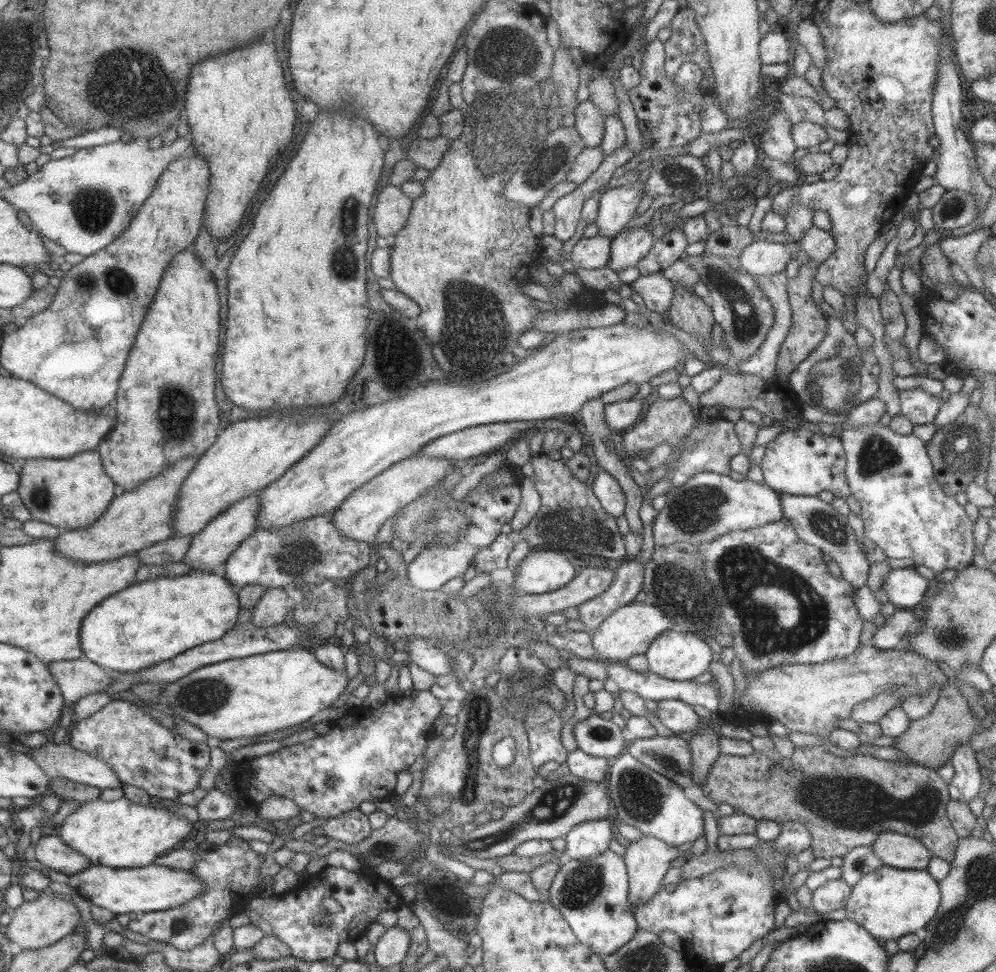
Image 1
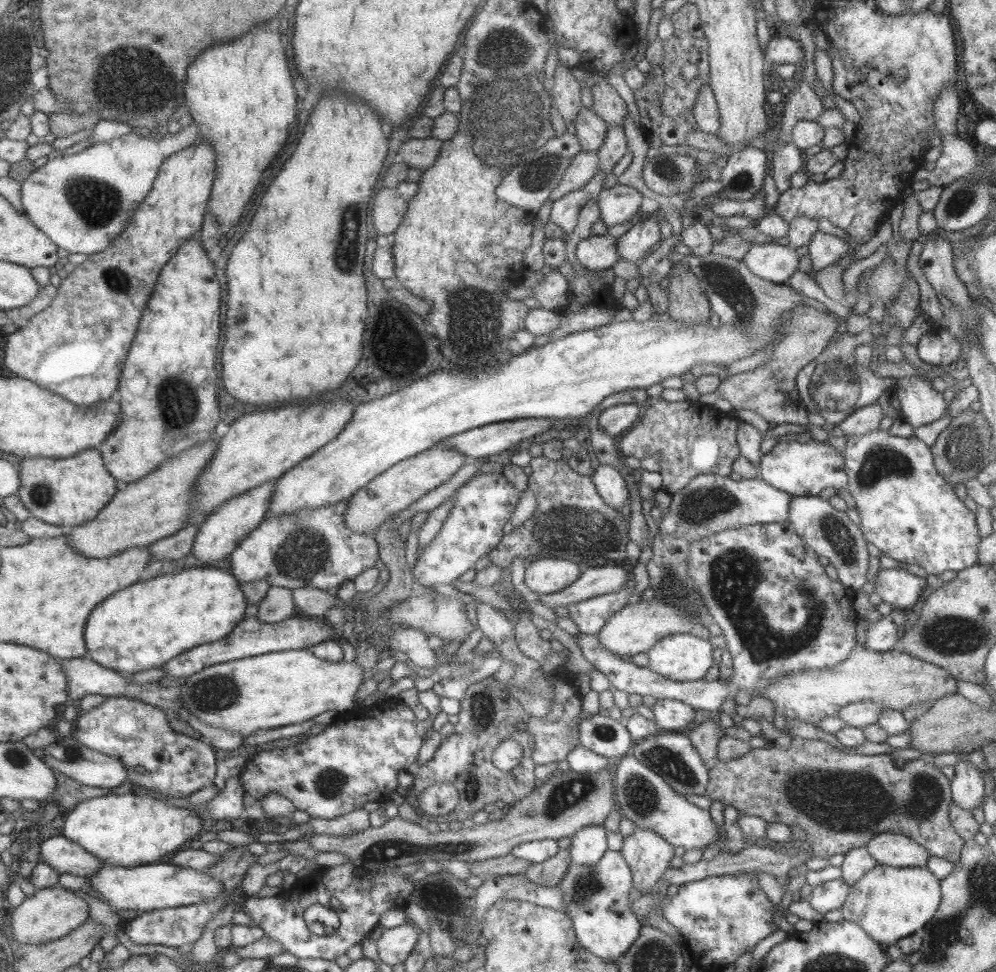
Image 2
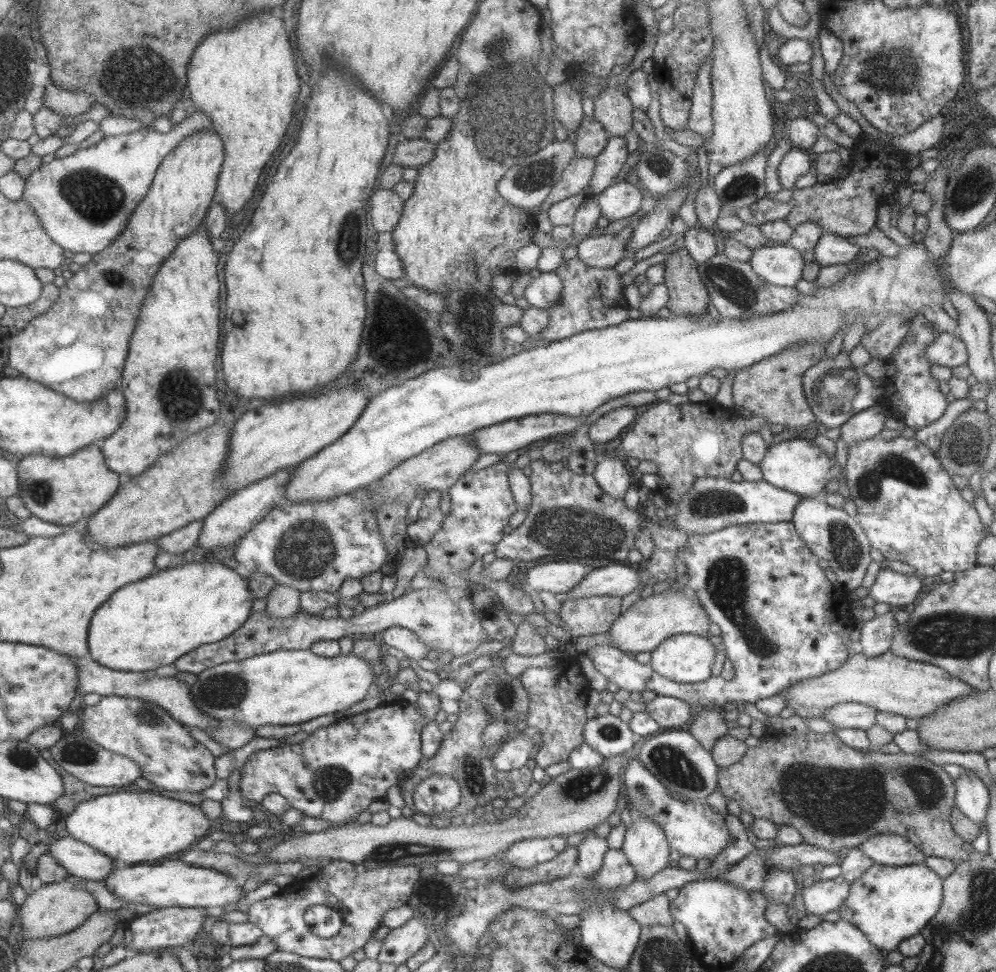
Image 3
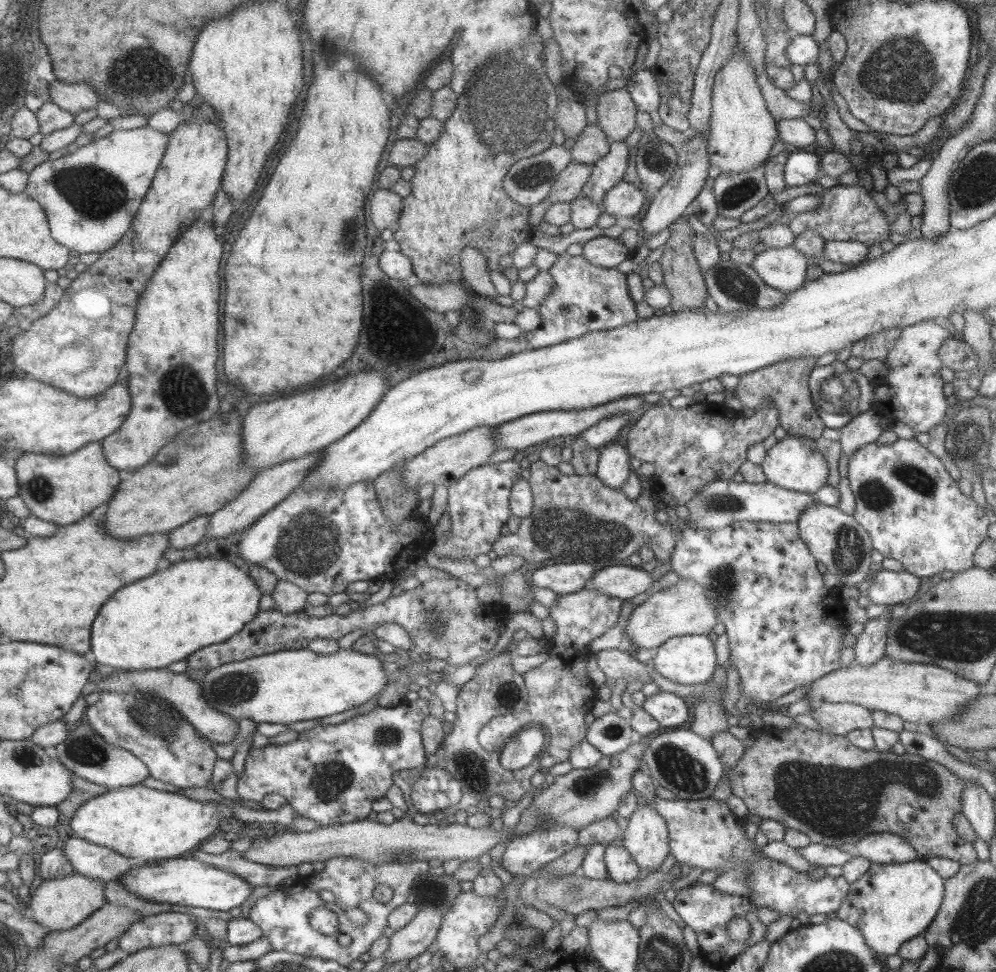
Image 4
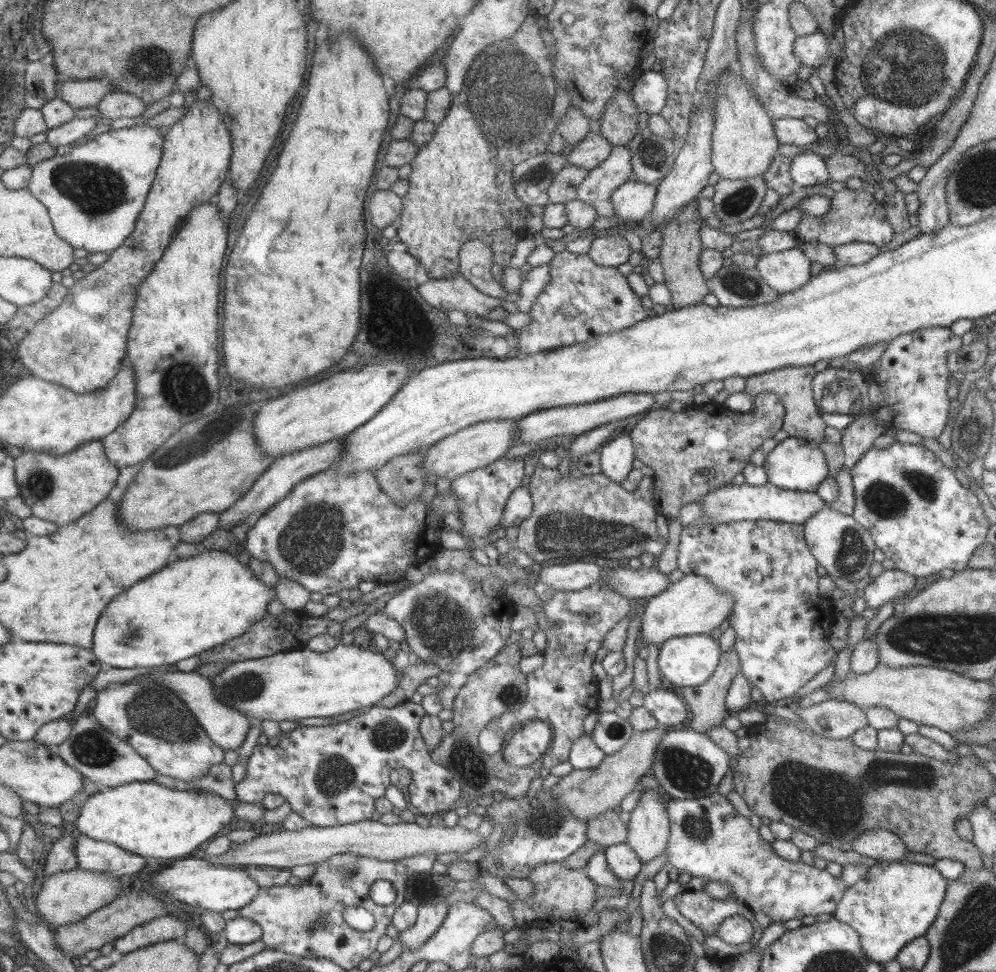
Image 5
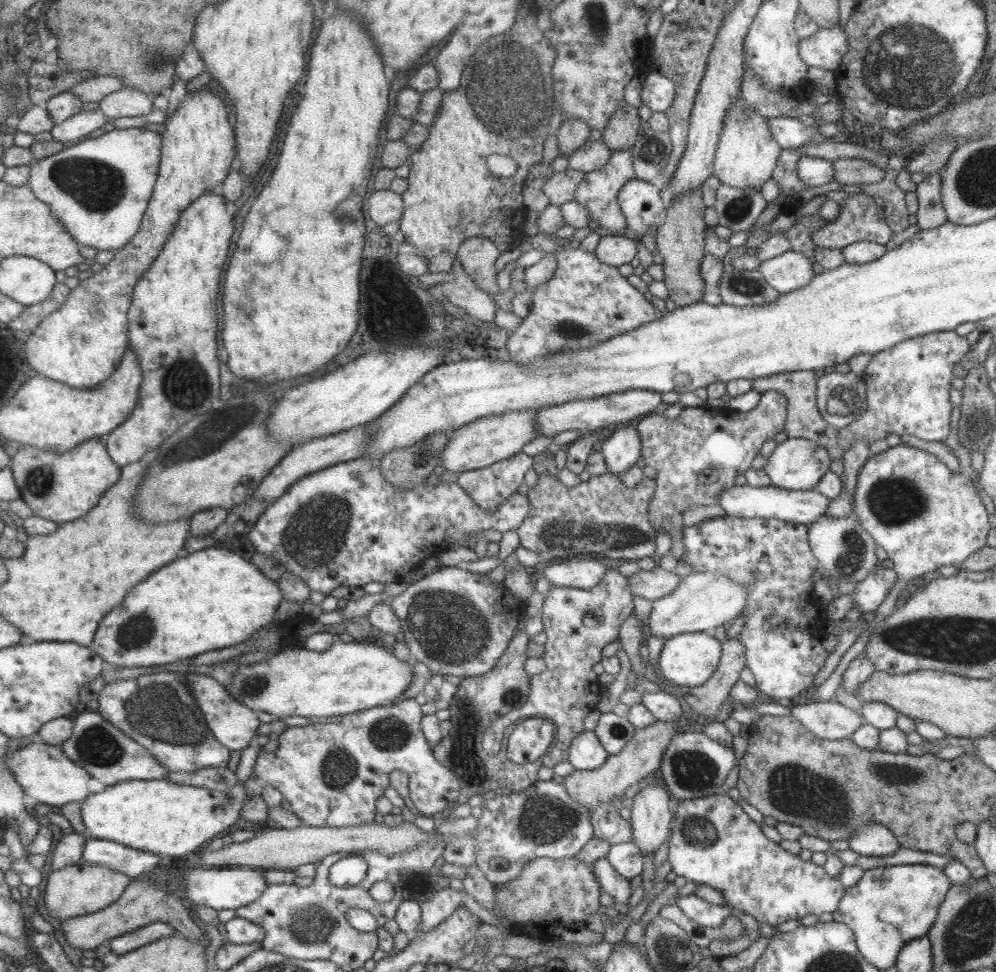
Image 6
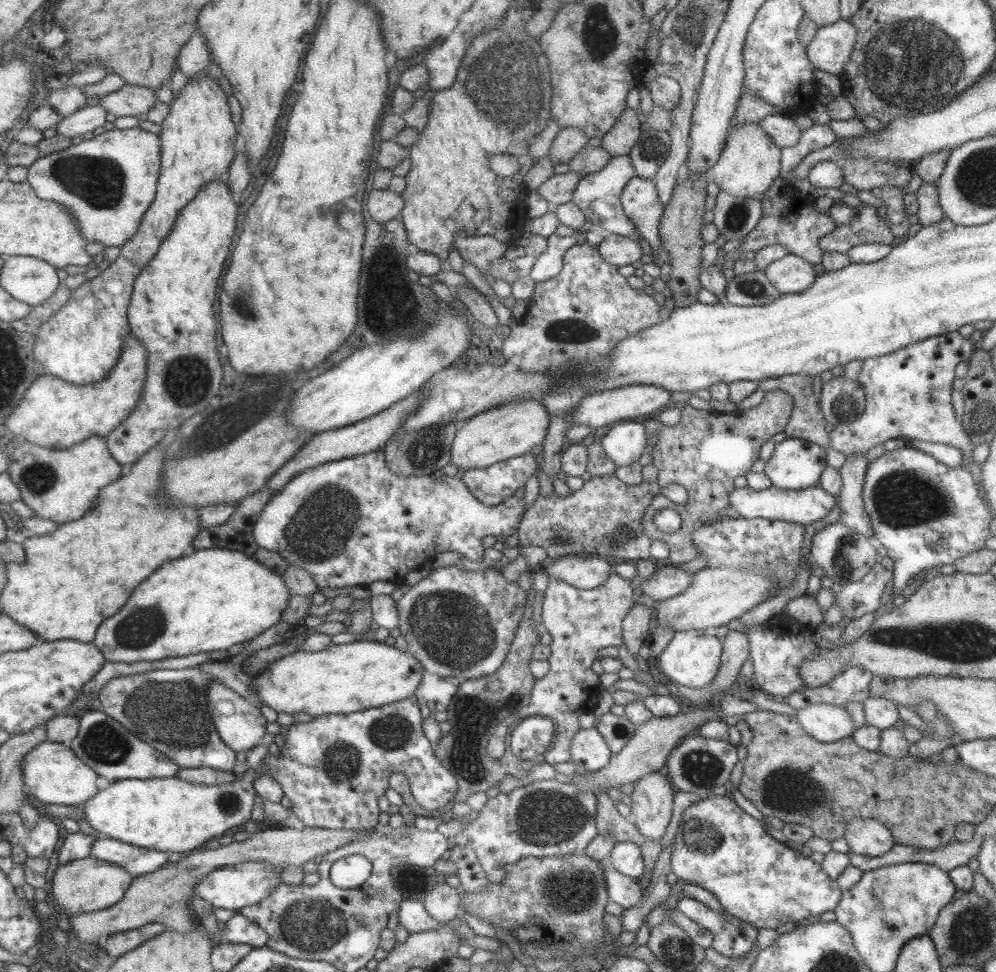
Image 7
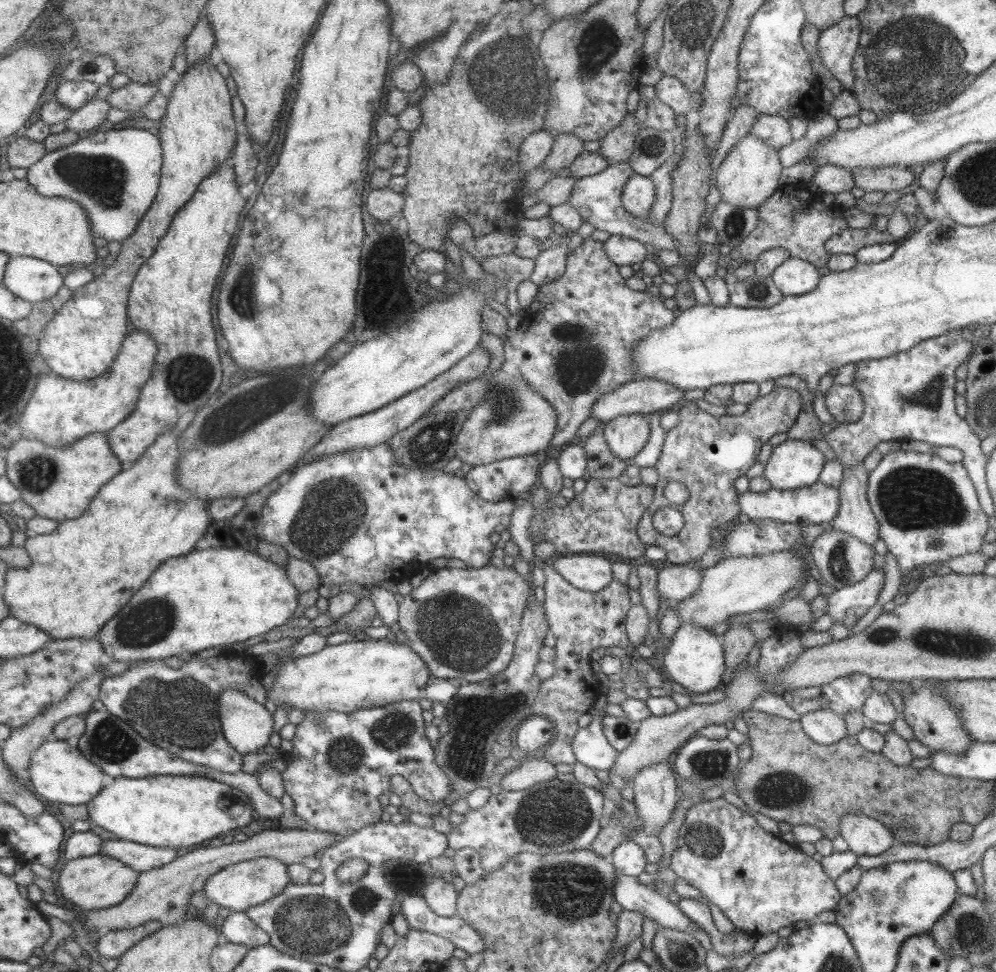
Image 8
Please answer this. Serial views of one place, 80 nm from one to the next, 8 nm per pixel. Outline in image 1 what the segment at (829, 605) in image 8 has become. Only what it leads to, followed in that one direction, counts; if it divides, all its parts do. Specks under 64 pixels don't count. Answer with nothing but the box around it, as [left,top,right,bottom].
[881,568,927,610]

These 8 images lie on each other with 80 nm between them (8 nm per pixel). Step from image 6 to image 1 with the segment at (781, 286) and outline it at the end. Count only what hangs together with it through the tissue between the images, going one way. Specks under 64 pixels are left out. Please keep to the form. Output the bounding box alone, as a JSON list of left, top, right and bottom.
[738,240,794,275]

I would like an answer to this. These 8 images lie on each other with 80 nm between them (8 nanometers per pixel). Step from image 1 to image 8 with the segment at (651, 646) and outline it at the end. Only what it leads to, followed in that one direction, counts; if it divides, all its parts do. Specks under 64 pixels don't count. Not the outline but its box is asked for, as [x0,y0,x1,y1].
[656,624,724,693]

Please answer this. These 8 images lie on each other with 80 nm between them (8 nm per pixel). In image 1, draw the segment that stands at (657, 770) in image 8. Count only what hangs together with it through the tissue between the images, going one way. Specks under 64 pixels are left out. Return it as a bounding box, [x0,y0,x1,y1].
[622,835,690,911]

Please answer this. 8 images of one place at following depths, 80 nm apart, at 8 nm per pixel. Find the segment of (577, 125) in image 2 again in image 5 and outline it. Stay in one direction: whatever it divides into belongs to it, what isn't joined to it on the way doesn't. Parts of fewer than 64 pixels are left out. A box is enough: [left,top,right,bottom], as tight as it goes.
[566,131,612,171]

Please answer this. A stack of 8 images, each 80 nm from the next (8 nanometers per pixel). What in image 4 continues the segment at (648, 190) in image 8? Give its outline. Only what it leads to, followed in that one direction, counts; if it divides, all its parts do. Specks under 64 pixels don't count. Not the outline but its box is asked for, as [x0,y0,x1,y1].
[602,181,645,220]

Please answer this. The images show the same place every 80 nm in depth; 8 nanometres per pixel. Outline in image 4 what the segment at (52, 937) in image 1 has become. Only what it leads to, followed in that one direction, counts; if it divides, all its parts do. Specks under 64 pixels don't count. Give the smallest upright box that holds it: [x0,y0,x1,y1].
[29,873,105,932]

